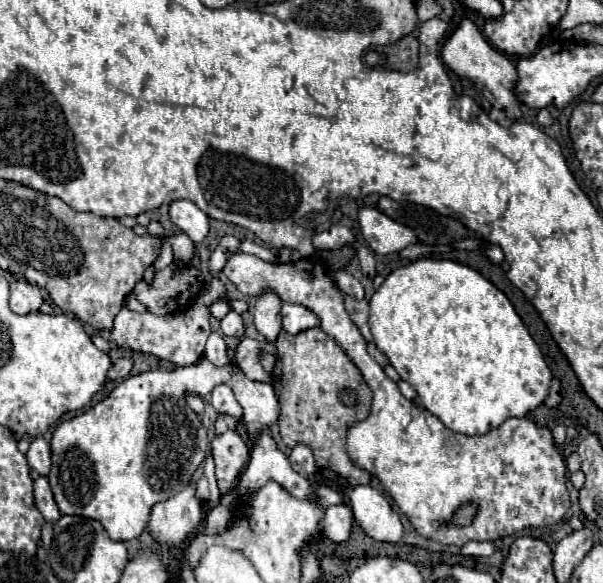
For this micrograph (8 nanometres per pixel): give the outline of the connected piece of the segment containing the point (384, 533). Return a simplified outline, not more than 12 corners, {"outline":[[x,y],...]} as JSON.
{"outline":[[347,487],[355,521],[369,537],[401,539],[401,519],[379,489]]}

